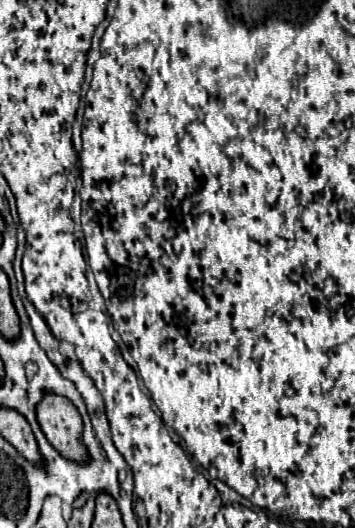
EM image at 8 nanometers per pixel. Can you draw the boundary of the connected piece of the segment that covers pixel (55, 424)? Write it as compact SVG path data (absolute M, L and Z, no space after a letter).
M46 395L38 407L38 423L50 445L66 459L88 463L88 451L82 441L82 417L78 409L58 395Z

